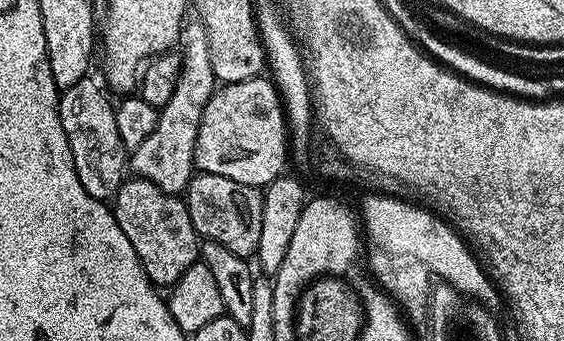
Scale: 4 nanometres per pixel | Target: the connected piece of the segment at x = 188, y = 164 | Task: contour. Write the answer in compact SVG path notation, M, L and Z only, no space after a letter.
M190 21L183 26L181 47L182 71L178 74L176 89L172 89L172 97L168 97L166 104L160 108L152 133L128 159L129 170L137 178L152 181L152 185L164 189L164 193L177 196L185 192L196 174L194 150L200 129L200 117L204 113L204 105L208 105L216 90L212 57L208 57L208 35L204 33L202 23Z

